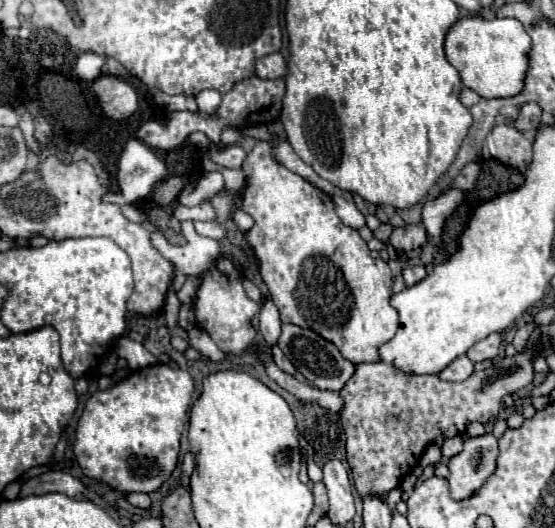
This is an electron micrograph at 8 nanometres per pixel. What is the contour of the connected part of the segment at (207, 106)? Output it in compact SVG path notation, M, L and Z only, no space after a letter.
M202 90L200 94L196 94L198 110L206 112L206 114L214 112L220 106L220 100L222 100L222 94L216 92L216 90Z

